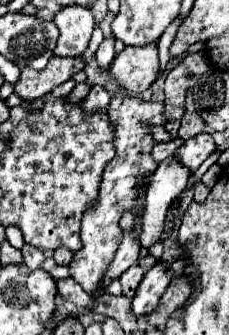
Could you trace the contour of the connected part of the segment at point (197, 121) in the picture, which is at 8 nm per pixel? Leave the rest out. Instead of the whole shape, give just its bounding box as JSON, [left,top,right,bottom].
[178,95,204,141]

